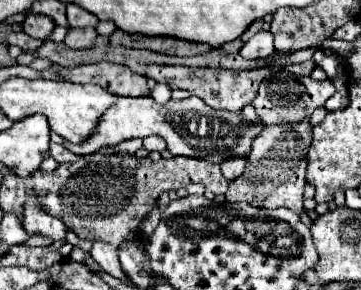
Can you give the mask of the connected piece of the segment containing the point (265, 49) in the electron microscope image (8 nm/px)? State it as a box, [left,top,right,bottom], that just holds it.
[239,32,275,60]

